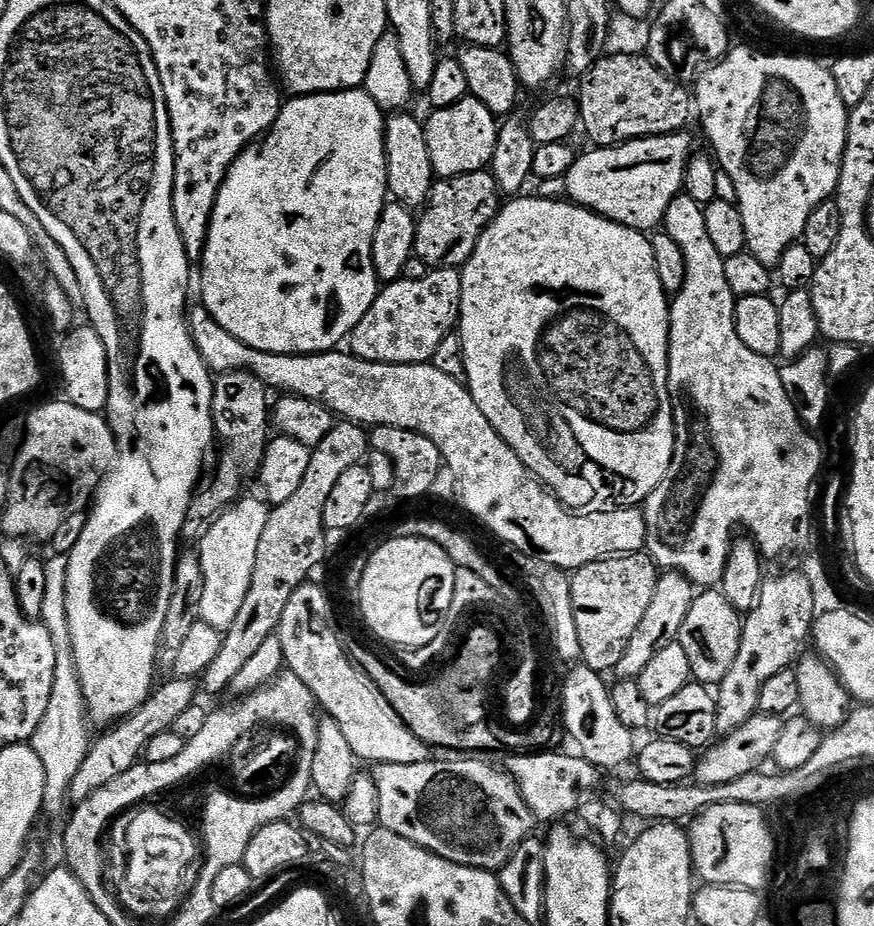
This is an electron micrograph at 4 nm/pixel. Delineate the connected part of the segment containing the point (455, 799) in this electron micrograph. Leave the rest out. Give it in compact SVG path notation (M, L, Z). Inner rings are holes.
M430 758L426 762L414 762L413 764L377 764L371 769L370 775L376 789L378 790L378 798L380 799L380 814L378 817L379 827L390 830L394 834L398 834L402 838L406 838L410 842L414 842L418 846L422 846L426 850L430 850L435 856L446 858L455 864L461 864L467 868L483 868L485 870L499 869L512 854L513 848L520 843L521 840L531 837L532 824L534 825L534 817L531 810L526 806L526 802L522 798L516 784L513 783L512 777L507 771L495 768L492 764L487 764L484 758L448 758L452 760L436 760Z

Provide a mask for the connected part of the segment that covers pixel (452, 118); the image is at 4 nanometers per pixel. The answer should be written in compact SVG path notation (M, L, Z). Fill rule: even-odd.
M472 95L454 102L454 106L437 108L426 120L424 133L430 149L430 162L437 177L461 176L485 171L494 158L494 146L498 142L498 117Z

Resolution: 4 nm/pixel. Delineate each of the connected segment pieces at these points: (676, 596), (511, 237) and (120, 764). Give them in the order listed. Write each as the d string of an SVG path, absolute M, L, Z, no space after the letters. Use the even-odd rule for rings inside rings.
M667 570L659 573L654 595L650 598L650 606L646 609L646 615L642 622L638 622L638 630L634 630L634 638L630 638L630 646L622 650L622 658L614 670L616 680L634 680L640 677L642 670L651 661L654 654L662 646L673 643L679 637L682 622L686 620L686 614L690 612L692 599L697 596L697 589L680 572Z
M528 196L523 198L512 198L507 201L497 212L496 216L486 226L482 238L478 238L478 246L474 246L474 254L464 263L460 277L462 278L462 294L460 295L460 319L458 321L458 336L460 332L460 348L464 351L464 372L468 375L466 387L472 393L474 402L478 402L478 410L486 414L490 426L498 430L498 434L518 454L520 461L526 465L529 472L569 510L591 509L598 505L621 505L625 502L630 506L643 505L644 501L662 482L666 470L670 470L670 462L676 453L676 418L672 407L672 396L668 392L668 322L670 319L670 296L662 290L662 282L658 278L658 270L654 266L654 250L652 249L651 239L645 233L622 226L618 222L608 220L605 216L600 216L592 212L589 208L581 208L578 204L573 204L567 199L543 200L540 196Z
M168 678L164 685L153 687L152 692L134 710L131 716L125 716L123 720L111 725L100 737L98 735L91 741L85 761L82 762L78 774L74 775L70 796L73 801L79 802L88 797L91 792L97 792L102 786L109 784L114 778L126 774L141 759L144 747L157 734L171 732L174 721L188 709L188 705L197 703L198 684L196 680L181 680Z

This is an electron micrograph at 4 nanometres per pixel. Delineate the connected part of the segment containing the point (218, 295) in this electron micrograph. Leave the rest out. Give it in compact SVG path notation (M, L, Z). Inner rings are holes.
M349 90L347 92L314 92L310 96L292 96L285 99L280 106L280 113L274 122L274 126L269 132L264 133L262 139L254 144L248 145L242 155L235 160L230 166L230 170L226 174L226 178L222 182L222 186L218 190L218 198L214 202L214 210L210 218L210 230L206 238L206 246L204 247L204 255L198 261L200 267L200 296L202 306L213 316L218 322L218 326L222 326L222 330L230 330L230 334L234 334L234 338L238 338L238 342L246 342L246 346L250 346L254 350L266 350L274 354L290 354L291 356L305 356L306 354L314 354L315 352L330 352L341 347L340 344L351 337L354 326L358 326L358 322L362 322L362 314L366 314L366 310L370 310L370 306L374 302L376 293L380 291L381 281L376 279L376 271L374 270L374 262L372 261L372 243L374 242L374 230L378 230L378 218L382 214L384 205L389 199L388 195L388 175L386 174L386 154L384 153L384 122L386 116L378 105L374 102L374 98L370 98L368 93L363 90Z

